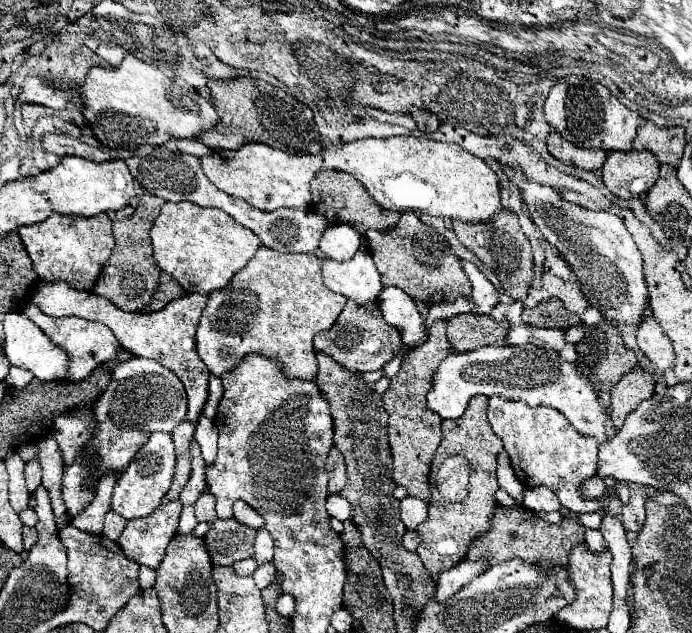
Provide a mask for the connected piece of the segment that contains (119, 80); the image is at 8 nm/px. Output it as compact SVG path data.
M126 55L120 67L92 67L82 85L82 115L96 139L110 149L136 149L138 145L164 145L170 139L194 139L218 123L216 109L182 77L166 77L134 55Z

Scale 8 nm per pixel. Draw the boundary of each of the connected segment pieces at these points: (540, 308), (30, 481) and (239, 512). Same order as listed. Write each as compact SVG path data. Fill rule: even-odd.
M542 301L534 309L524 309L522 321L534 327L572 327L578 325L578 317L568 313L560 301Z
M30 461L30 463L26 463L24 477L26 477L28 491L30 491L30 493L34 493L34 491L36 491L36 487L42 483L42 469L40 469L40 463L38 463L38 461Z
M244 501L234 503L234 517L246 527L252 527L252 529L262 529L264 527L264 519Z

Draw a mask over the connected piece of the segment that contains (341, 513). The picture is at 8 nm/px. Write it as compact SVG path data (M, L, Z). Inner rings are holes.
M330 495L330 497L326 499L326 511L328 511L330 517L340 519L340 521L350 519L350 515L352 515L350 503L348 503L344 497L340 497L340 495Z

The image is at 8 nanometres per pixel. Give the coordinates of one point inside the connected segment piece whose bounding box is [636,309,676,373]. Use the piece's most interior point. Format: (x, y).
(651, 340)

